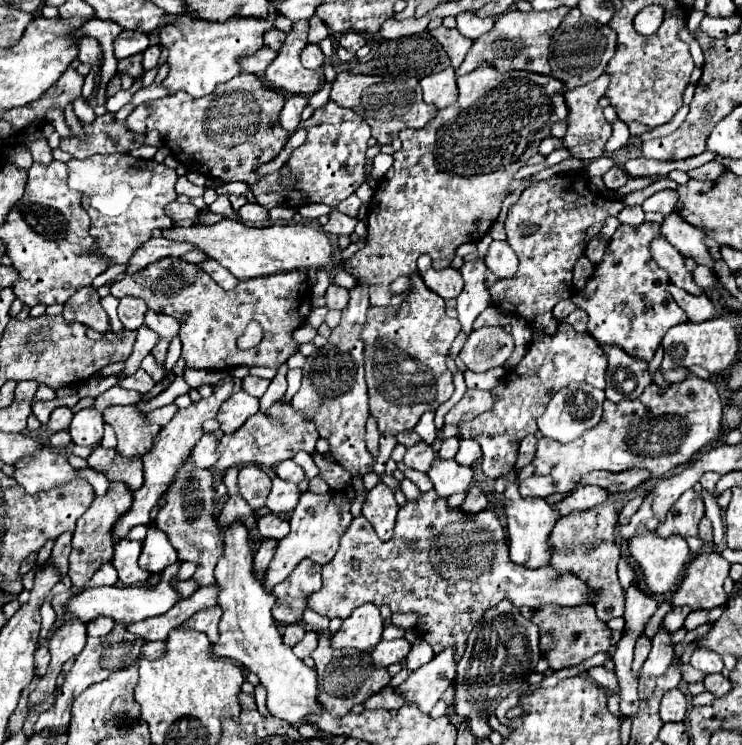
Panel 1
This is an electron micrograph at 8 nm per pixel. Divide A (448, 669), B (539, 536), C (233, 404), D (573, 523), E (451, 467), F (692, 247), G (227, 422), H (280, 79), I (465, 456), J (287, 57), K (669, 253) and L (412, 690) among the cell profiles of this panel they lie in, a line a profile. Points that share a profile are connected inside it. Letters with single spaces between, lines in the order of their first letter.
A L
B
C G
D
E
F
H J
I
K

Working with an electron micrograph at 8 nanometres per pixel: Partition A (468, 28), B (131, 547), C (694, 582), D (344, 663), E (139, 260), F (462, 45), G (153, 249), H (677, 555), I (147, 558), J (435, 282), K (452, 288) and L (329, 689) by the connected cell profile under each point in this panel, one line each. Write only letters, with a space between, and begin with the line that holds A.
A
B
C
D L
E G
F
H
I
J K

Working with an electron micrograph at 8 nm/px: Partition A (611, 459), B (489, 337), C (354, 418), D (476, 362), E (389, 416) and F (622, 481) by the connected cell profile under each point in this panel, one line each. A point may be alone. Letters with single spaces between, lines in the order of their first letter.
A
B D
C
E
F

